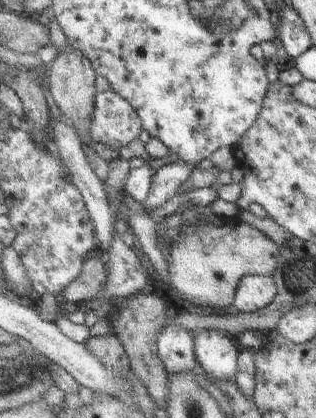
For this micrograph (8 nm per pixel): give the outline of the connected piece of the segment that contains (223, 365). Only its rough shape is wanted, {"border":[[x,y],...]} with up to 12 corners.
{"border":[[216,329],[194,335],[197,363],[218,381],[238,375],[239,346]]}

